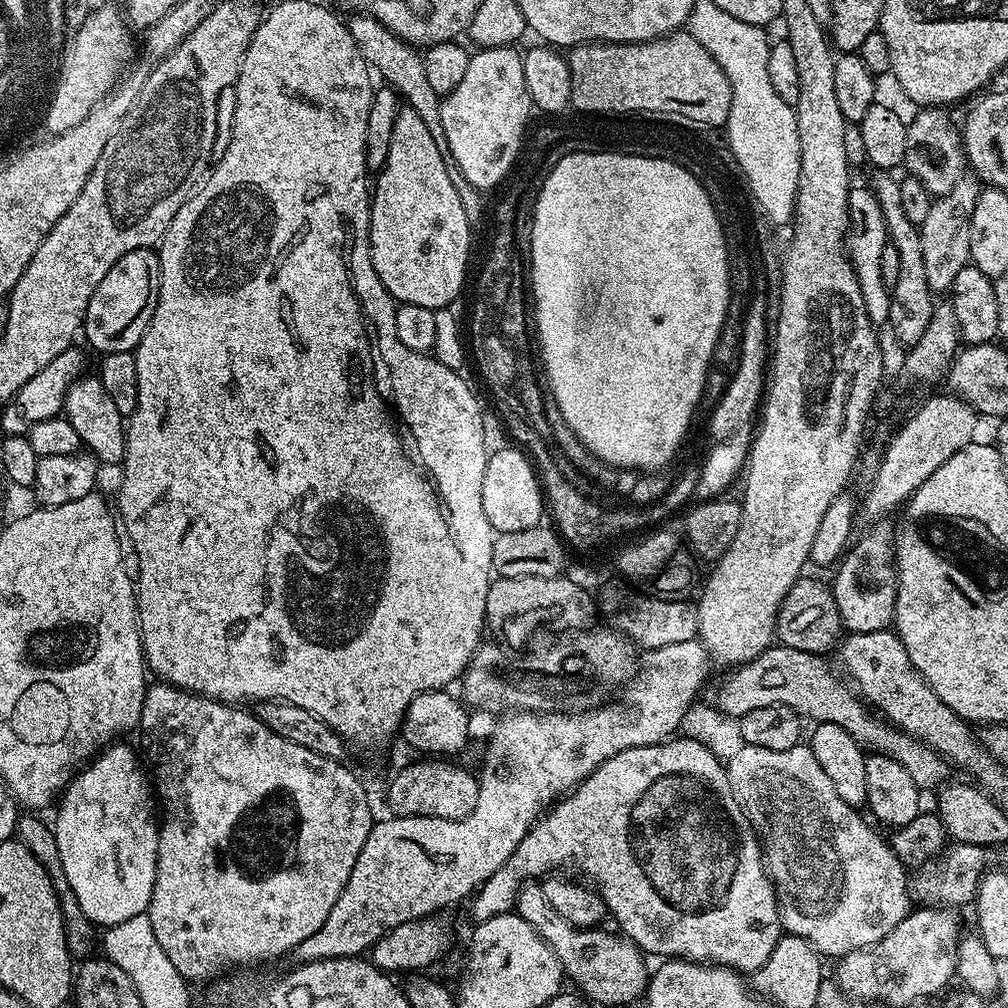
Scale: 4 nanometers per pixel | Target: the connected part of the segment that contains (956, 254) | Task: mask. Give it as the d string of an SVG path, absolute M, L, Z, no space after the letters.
M966 174L954 182L945 196L937 196L930 206L930 214L919 224L920 237L922 238L922 259L926 266L926 282L930 284L933 294L947 293L951 289L954 278L958 278L958 270L965 268L970 263L970 218L974 218L974 206L978 202L982 185L975 175Z

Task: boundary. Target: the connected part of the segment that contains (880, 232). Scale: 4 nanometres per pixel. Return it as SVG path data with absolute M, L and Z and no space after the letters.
M849 187L848 190L848 231L846 233L846 255L852 263L852 269L856 272L858 286L862 286L862 298L866 302L866 314L871 318L873 325L884 326L888 323L888 311L890 310L890 292L885 288L881 277L882 250L889 243L886 230L886 218L882 218L882 206L878 206L878 198L871 187Z

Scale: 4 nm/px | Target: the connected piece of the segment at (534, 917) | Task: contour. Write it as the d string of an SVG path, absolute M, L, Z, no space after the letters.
M525 882L521 884L520 892L516 896L514 911L516 915L521 916L526 922L530 922L530 926L534 926L536 933L551 946L558 958L558 962L564 968L565 977L569 981L573 980L577 984L575 987L593 1005L632 1004L639 996L641 999L647 993L650 968L644 965L645 957L642 955L640 949L623 935L615 934L616 936L611 936L610 933L600 932L604 930L597 930L596 928L575 928L570 922L566 922L566 918L562 918L562 914L558 914L554 910L554 906L550 906L550 902L546 902L546 898L542 894L542 883Z

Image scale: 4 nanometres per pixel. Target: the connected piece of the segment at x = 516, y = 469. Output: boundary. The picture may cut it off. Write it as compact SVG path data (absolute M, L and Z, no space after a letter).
M511 446L512 448L500 448L491 453L486 462L486 474L482 478L482 510L486 510L486 518L490 518L490 526L492 527L493 533L499 534L501 532L513 532L514 530L530 530L531 528L537 527L541 523L541 518L545 515L545 503L544 496L540 490L540 483L537 480L536 470L533 461L530 459L529 453L521 450L519 447Z

